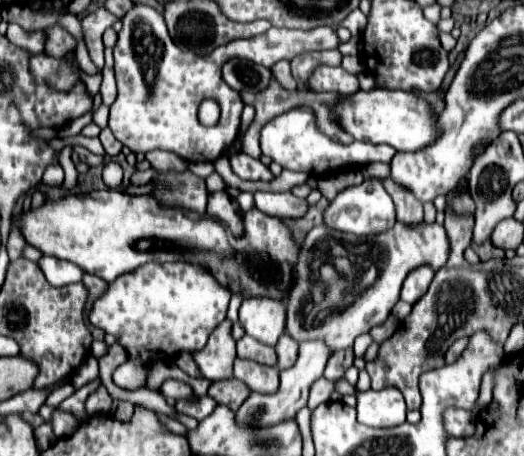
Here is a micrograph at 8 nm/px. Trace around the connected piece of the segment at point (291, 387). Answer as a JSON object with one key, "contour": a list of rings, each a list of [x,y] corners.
{"contour":[[[310,339],[310,341],[300,343],[296,363],[290,369],[280,371],[278,393],[274,393],[274,395],[250,393],[248,399],[236,411],[236,423],[240,423],[240,427],[272,427],[272,423],[282,423],[284,419],[294,419],[296,413],[306,405],[312,383],[322,377],[330,355],[332,355],[332,349],[322,339]]]}

